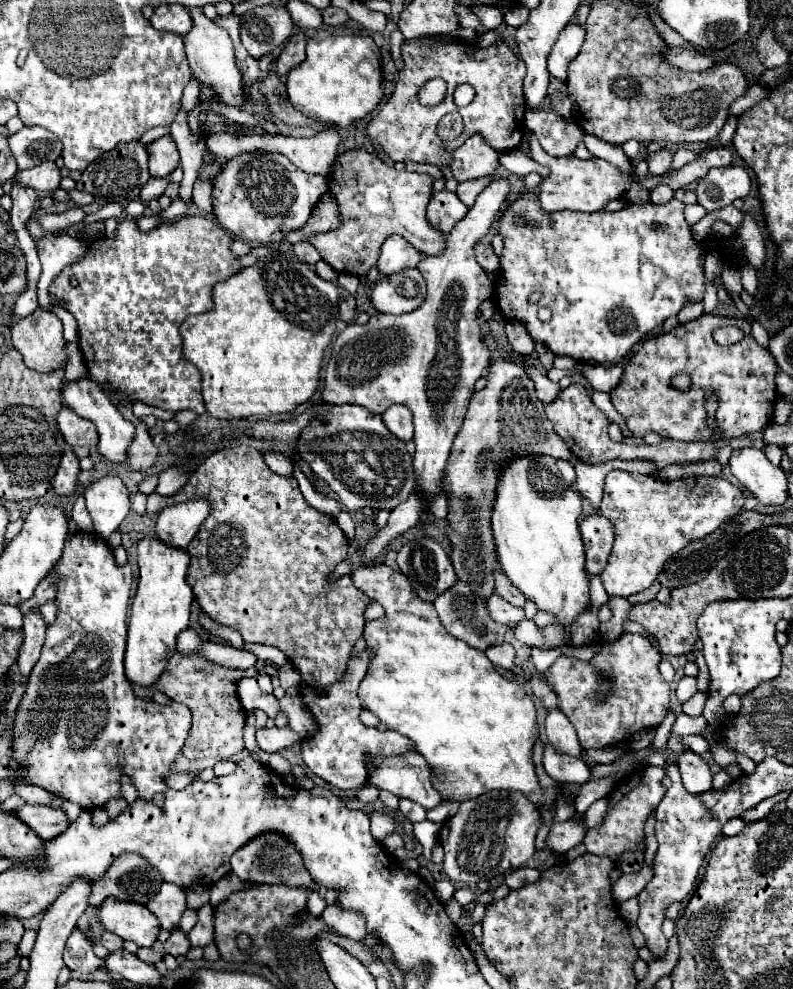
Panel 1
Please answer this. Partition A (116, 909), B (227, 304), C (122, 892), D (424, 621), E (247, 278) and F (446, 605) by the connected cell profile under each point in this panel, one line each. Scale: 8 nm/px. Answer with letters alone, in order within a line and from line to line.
A
B E
C
D
F

